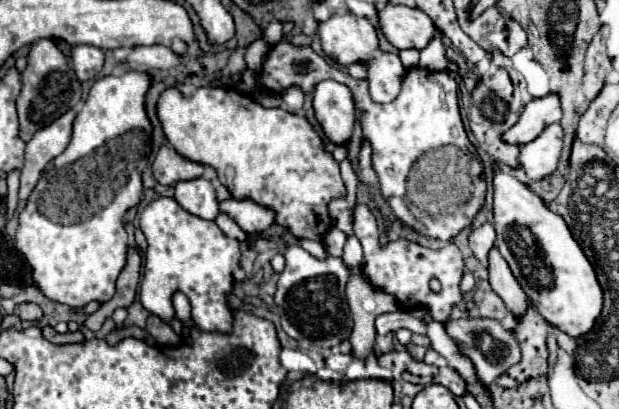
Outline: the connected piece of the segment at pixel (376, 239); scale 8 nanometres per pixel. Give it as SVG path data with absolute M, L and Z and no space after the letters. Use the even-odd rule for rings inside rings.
M358 205L356 207L356 215L354 215L354 233L362 243L364 249L364 273L370 279L370 283L390 295L394 295L398 299L398 303L402 307L414 307L414 305L422 305L430 309L430 315L436 321L444 321L450 315L452 305L456 303L454 297L454 289L458 289L462 273L464 273L464 261L462 255L458 251L458 247L454 243L446 245L444 249L432 251L426 247L420 247L412 241L392 241L386 247L380 245L380 231L376 225L376 219L372 215L372 211L366 205ZM436 277L442 283L442 291L440 293L432 293L428 287L428 281Z

